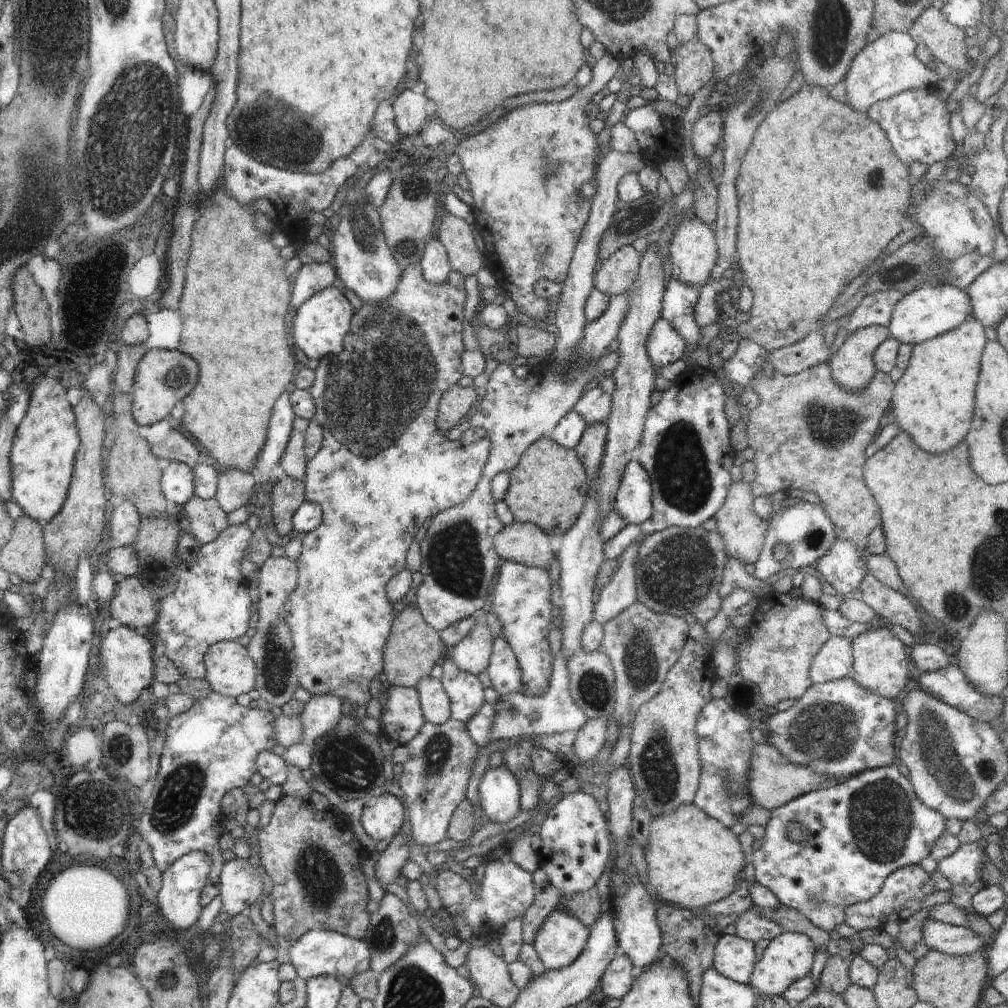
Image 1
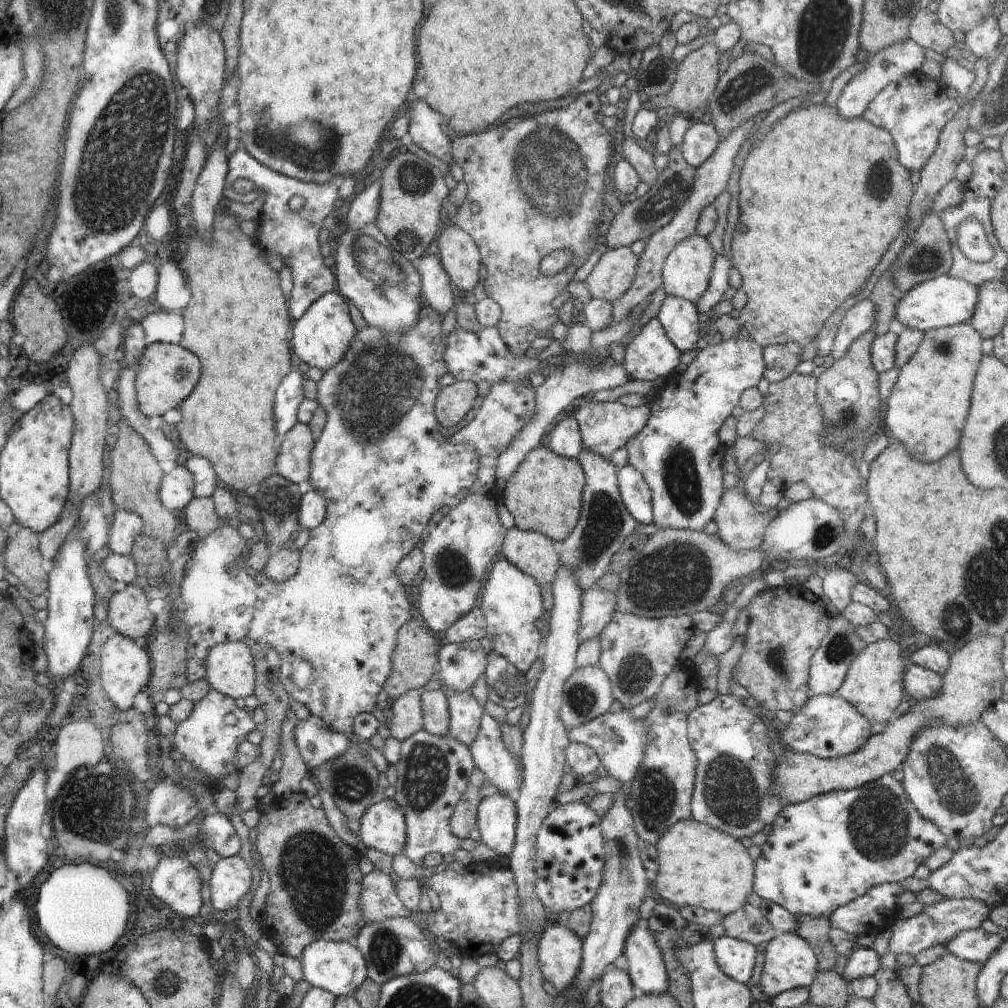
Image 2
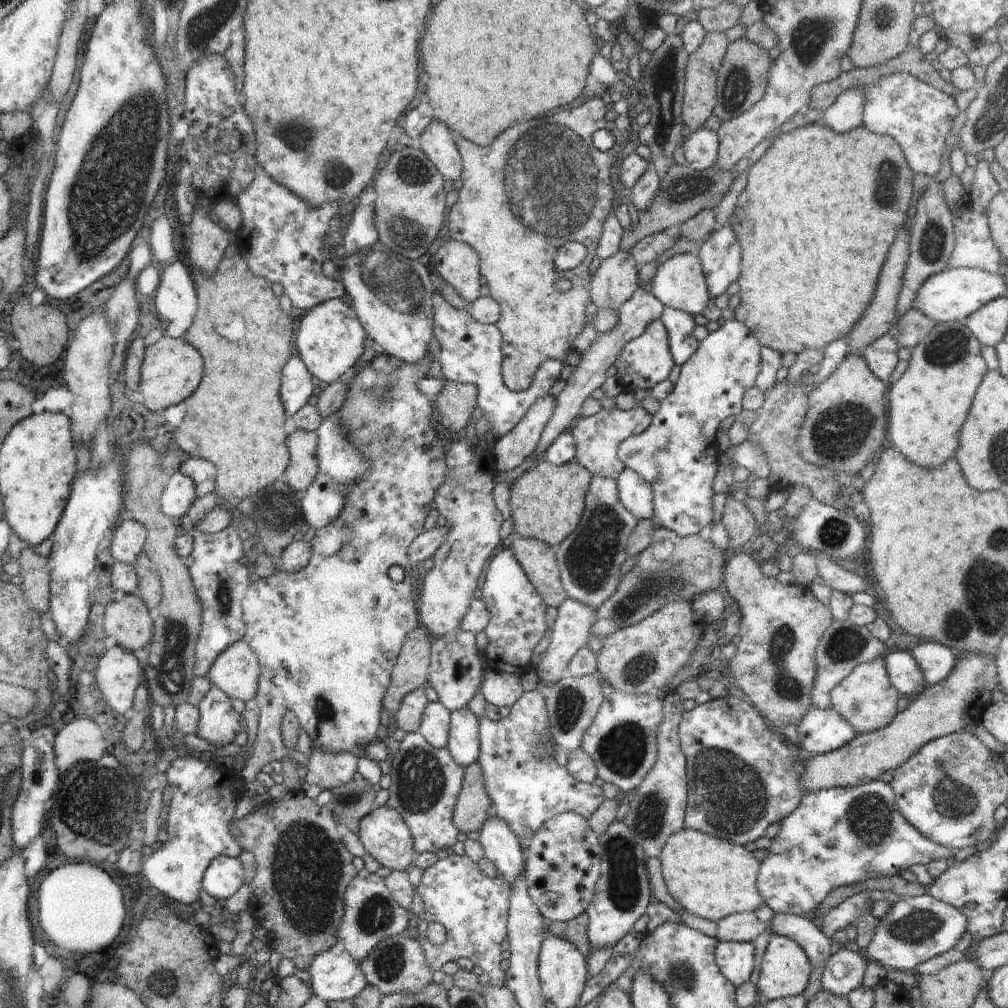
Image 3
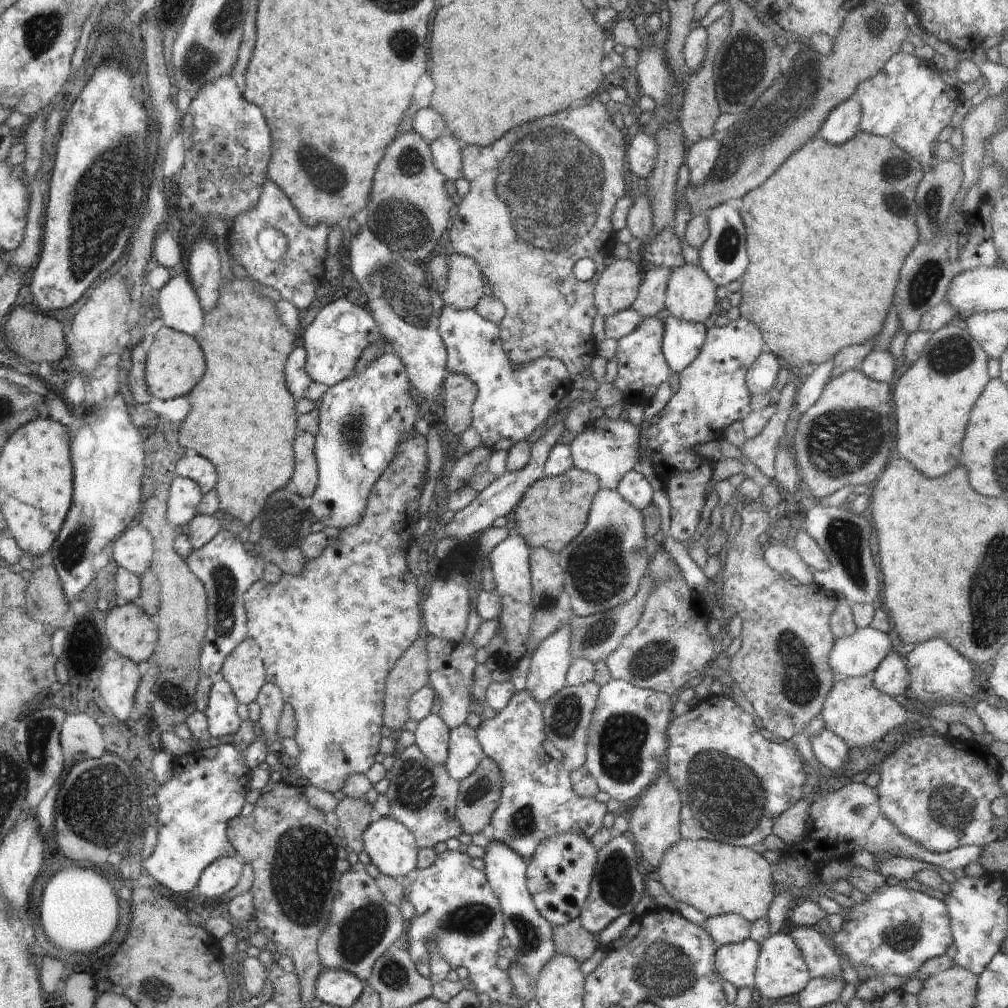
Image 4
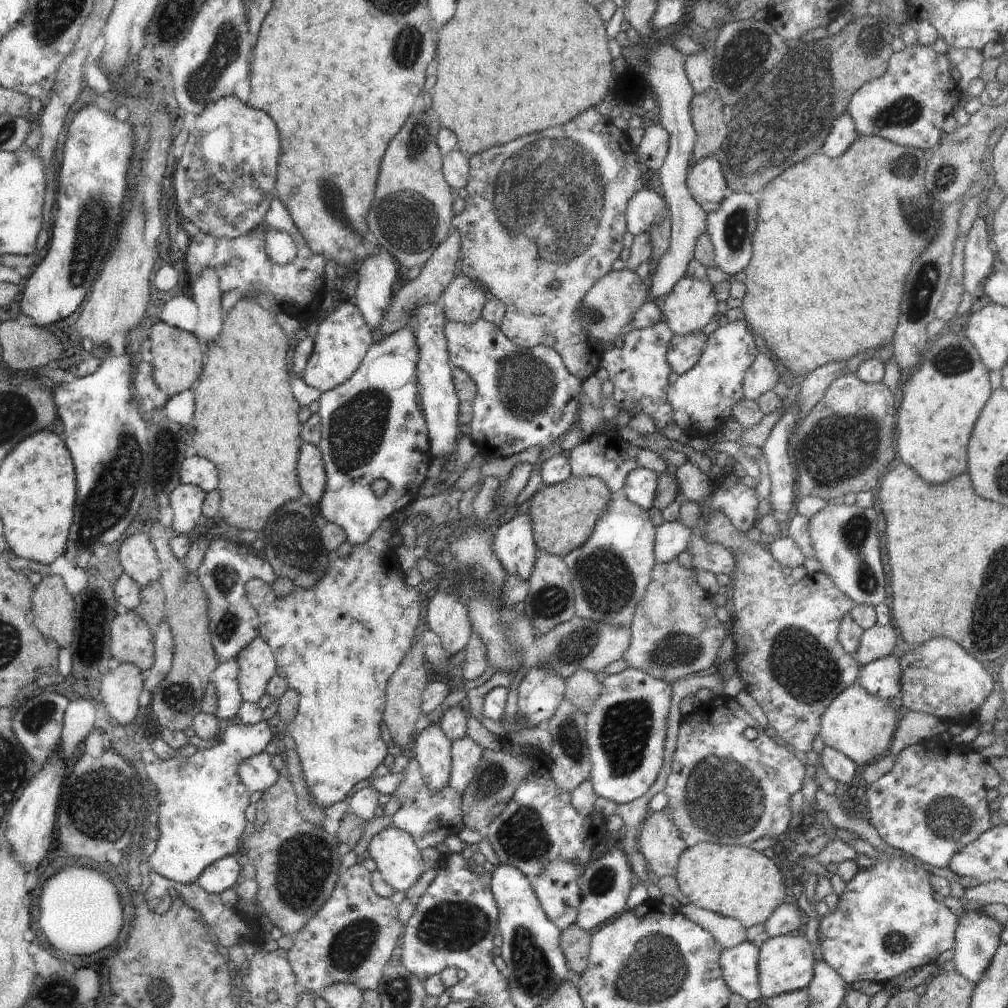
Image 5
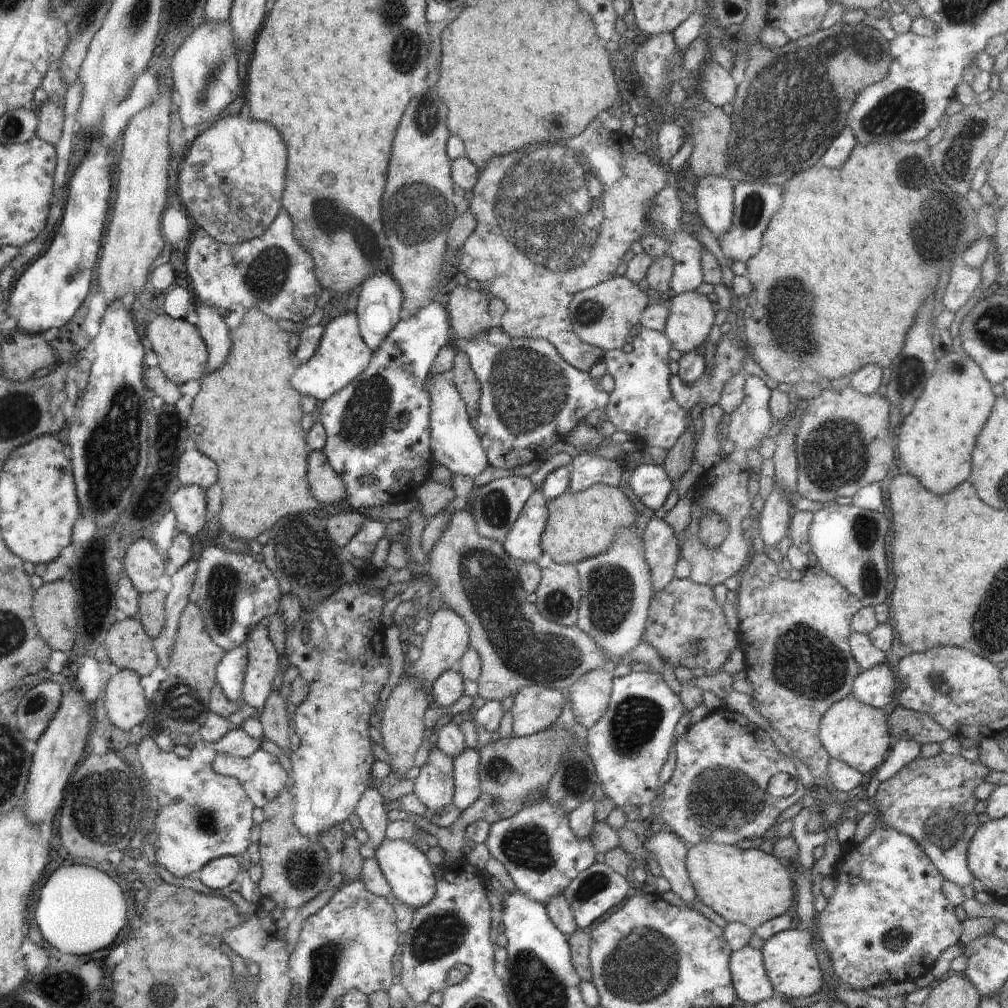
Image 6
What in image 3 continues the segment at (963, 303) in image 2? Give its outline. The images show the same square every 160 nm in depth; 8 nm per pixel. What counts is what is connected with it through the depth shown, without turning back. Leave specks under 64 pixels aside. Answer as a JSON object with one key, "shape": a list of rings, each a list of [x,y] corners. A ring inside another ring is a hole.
{"shape":[[[957,268],[940,271],[928,277],[914,297],[913,308],[923,312],[935,323],[963,322],[984,304],[1007,296],[1004,274],[989,273],[980,269]]]}

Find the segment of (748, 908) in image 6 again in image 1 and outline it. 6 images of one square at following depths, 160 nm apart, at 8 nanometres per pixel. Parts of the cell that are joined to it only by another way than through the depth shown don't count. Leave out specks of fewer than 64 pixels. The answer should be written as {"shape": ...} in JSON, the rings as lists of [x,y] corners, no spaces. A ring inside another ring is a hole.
{"shape":[[[693,802],[675,808],[665,815],[657,816],[649,824],[648,844],[643,848],[647,862],[646,874],[649,882],[657,889],[662,902],[675,902],[685,909],[694,910],[714,904],[738,888],[738,872],[746,867],[749,858],[744,857],[738,837],[719,820],[702,812]]]}

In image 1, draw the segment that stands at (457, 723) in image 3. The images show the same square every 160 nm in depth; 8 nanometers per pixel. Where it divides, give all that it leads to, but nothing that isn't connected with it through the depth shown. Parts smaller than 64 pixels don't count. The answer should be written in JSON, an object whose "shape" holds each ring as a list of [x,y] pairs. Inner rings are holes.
{"shape":[[[447,657],[441,666],[441,683],[450,699],[451,717],[467,723],[485,703],[482,683],[478,675],[463,671],[452,657]]]}

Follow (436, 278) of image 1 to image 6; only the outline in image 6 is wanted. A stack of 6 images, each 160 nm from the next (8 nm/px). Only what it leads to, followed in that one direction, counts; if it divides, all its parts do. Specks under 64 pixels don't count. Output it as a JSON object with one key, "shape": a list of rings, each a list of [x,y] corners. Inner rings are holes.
{"shape":[[[494,325],[469,339],[457,339],[452,345],[457,352],[466,353],[481,384],[479,415],[474,419],[474,425],[488,462],[494,468],[513,469],[538,460],[544,450],[562,442],[592,410],[608,404],[609,394],[599,382],[591,378],[589,372],[570,366],[546,339],[515,339],[502,327]]]}

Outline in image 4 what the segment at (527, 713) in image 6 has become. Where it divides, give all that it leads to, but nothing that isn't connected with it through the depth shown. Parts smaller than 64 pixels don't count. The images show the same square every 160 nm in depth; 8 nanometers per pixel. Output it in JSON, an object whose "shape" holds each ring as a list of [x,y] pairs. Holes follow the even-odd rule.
{"shape":[[[569,624],[560,626],[556,632],[547,636],[531,658],[526,690],[541,706],[567,685],[573,634]]]}

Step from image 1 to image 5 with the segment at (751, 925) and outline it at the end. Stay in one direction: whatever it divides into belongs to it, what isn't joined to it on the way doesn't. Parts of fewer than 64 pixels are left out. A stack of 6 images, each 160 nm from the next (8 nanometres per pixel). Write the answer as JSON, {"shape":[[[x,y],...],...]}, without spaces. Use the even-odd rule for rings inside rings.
{"shape":[[[690,904],[677,908],[688,920],[705,928],[723,949],[738,946],[747,940],[747,928],[739,920]]]}

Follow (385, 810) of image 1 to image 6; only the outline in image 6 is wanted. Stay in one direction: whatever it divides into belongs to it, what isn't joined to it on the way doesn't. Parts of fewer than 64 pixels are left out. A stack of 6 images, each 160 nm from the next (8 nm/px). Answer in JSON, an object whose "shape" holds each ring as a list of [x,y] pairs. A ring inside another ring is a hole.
{"shape":[[[384,839],[382,844],[374,849],[374,858],[378,861],[380,870],[398,901],[406,903],[415,911],[433,899],[437,880],[429,860],[418,845],[400,839]]]}

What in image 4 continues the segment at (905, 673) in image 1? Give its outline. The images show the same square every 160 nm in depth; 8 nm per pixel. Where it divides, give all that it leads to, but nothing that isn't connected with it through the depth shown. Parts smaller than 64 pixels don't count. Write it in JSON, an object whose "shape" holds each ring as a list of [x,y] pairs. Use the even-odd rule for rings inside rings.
{"shape":[[[870,675],[861,677],[836,678],[821,712],[825,728],[839,736],[849,746],[867,747],[881,741],[887,732],[898,728],[910,720],[910,711],[904,709],[902,700],[887,695],[881,691],[871,679]]]}

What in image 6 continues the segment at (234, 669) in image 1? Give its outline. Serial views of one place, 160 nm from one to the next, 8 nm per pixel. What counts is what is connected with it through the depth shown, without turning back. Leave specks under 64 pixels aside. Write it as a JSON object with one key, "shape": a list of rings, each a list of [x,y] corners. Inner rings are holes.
{"shape":[[[260,621],[244,643],[247,648],[247,667],[241,700],[258,709],[263,708],[280,670],[278,654],[268,633],[269,621]]]}

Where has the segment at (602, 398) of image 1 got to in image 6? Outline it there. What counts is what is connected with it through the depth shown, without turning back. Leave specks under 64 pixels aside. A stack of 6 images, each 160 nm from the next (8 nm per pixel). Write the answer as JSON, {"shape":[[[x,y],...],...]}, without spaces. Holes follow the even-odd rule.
{"shape":[[[582,453],[572,459],[570,464],[569,490],[577,493],[590,486],[602,483],[618,487],[622,468],[617,461],[606,459],[598,453]]]}

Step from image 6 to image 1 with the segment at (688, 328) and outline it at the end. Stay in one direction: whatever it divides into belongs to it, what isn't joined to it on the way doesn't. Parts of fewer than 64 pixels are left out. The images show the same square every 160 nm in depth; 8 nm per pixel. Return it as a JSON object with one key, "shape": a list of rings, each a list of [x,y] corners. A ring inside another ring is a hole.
{"shape":[[[696,216],[686,219],[675,228],[669,245],[673,264],[671,276],[698,288],[704,286],[718,260],[719,248],[713,226],[706,224]]]}

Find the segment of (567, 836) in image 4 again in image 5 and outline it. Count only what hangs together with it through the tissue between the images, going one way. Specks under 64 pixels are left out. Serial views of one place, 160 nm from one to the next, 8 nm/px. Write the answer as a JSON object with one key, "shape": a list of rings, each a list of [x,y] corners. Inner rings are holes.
{"shape":[[[554,860],[542,868],[540,876],[528,879],[546,917],[560,931],[577,923],[580,906],[578,880],[584,870],[576,862]]]}

